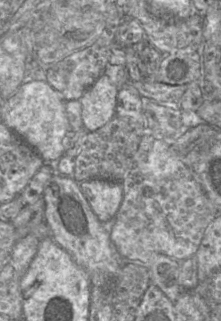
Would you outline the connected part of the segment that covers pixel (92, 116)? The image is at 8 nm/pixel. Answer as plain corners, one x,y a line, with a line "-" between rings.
103,74
82,95
81,118
86,131
98,130
116,115
118,90
114,81

